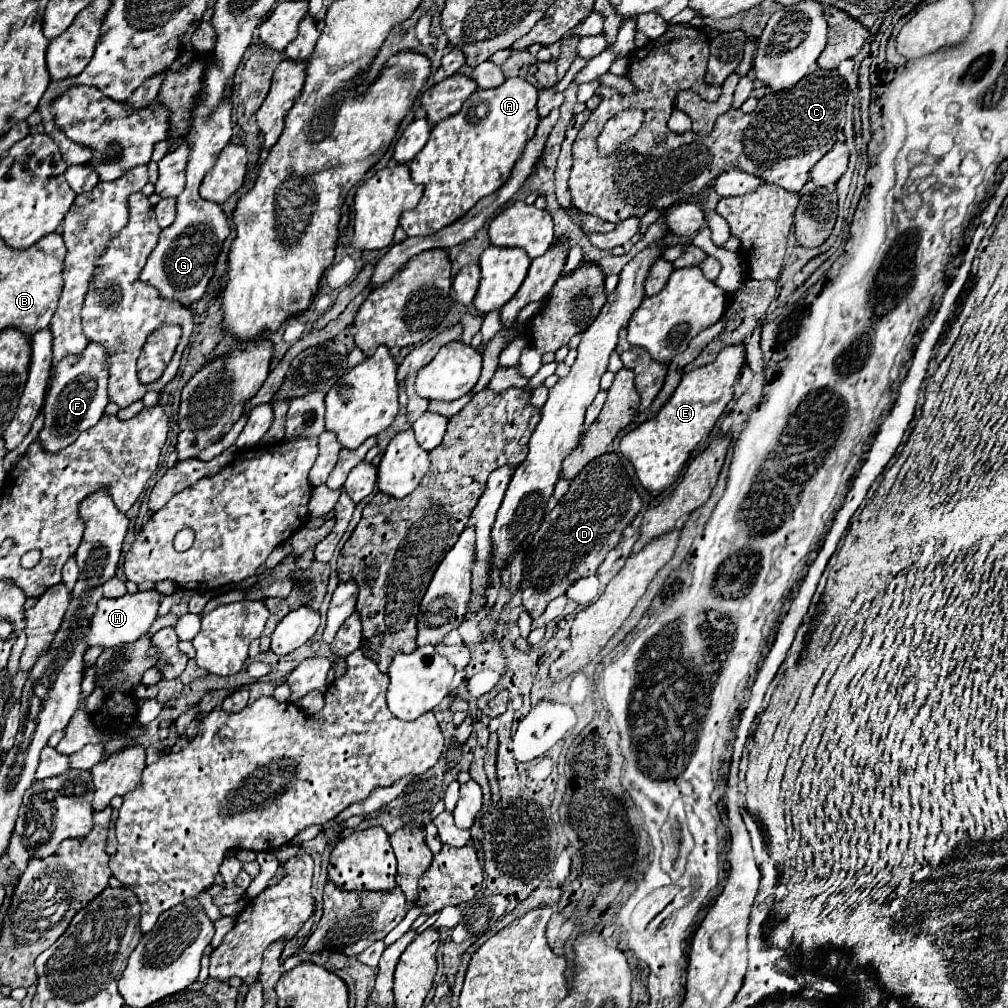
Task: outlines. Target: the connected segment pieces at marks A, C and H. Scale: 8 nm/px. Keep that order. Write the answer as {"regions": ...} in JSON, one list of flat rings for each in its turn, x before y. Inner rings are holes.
{"regions":[[[507,78,497,88,475,90,457,114,433,126,425,148,409,162,413,182,425,184,425,194,417,208,401,214,399,226,407,236,435,234,463,216,481,198,499,190,509,180,537,124,537,88,525,78]],[[657,12,637,16,637,30,655,42,647,42,647,46,635,50,629,58,627,78,639,90,635,96,621,96,607,86,597,88,601,104,593,110,573,146,573,168,569,176,573,206,613,224,631,216,643,218,651,208,663,210,687,200,731,168,739,168,789,192,801,190,809,170,833,148,845,124,847,88,837,70,817,68,795,86,765,94,751,114,729,110,719,116,713,132,701,138,689,132,691,118,687,114,679,110,672,112,672,102,681,90,693,90,709,102,717,98,719,86,705,82,709,38,703,30,687,24,669,28,665,24],[627,108,641,108,645,112,641,130,609,158,597,156,595,138,597,130,601,130,599,126]],[[157,590,125,594,123,598,103,598,103,600,99,600,97,610,91,616,85,638,83,638,85,644,89,648,93,648,93,646,113,648,113,646,119,646,119,644,135,642,137,638,141,638,149,630,149,626,157,618,159,602,161,602,161,594]]]}

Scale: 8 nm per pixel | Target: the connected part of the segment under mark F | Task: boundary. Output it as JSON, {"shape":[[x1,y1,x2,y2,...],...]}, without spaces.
{"shape":[[89,342,81,356,69,356,59,362,59,372,55,372,55,380,45,398,45,426,39,432,39,440,43,440,43,448,49,452,57,452,71,444,79,432,95,426,103,416,103,410,109,402,107,398,107,352,103,346]]}

